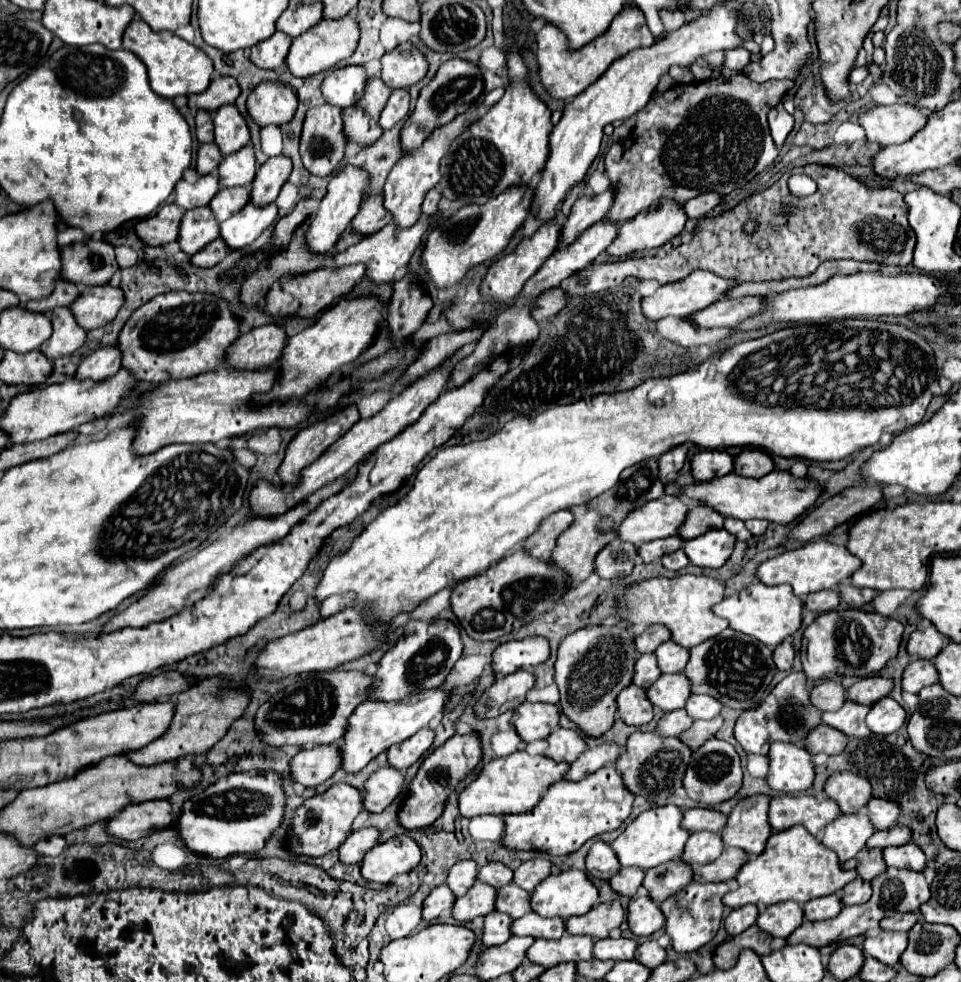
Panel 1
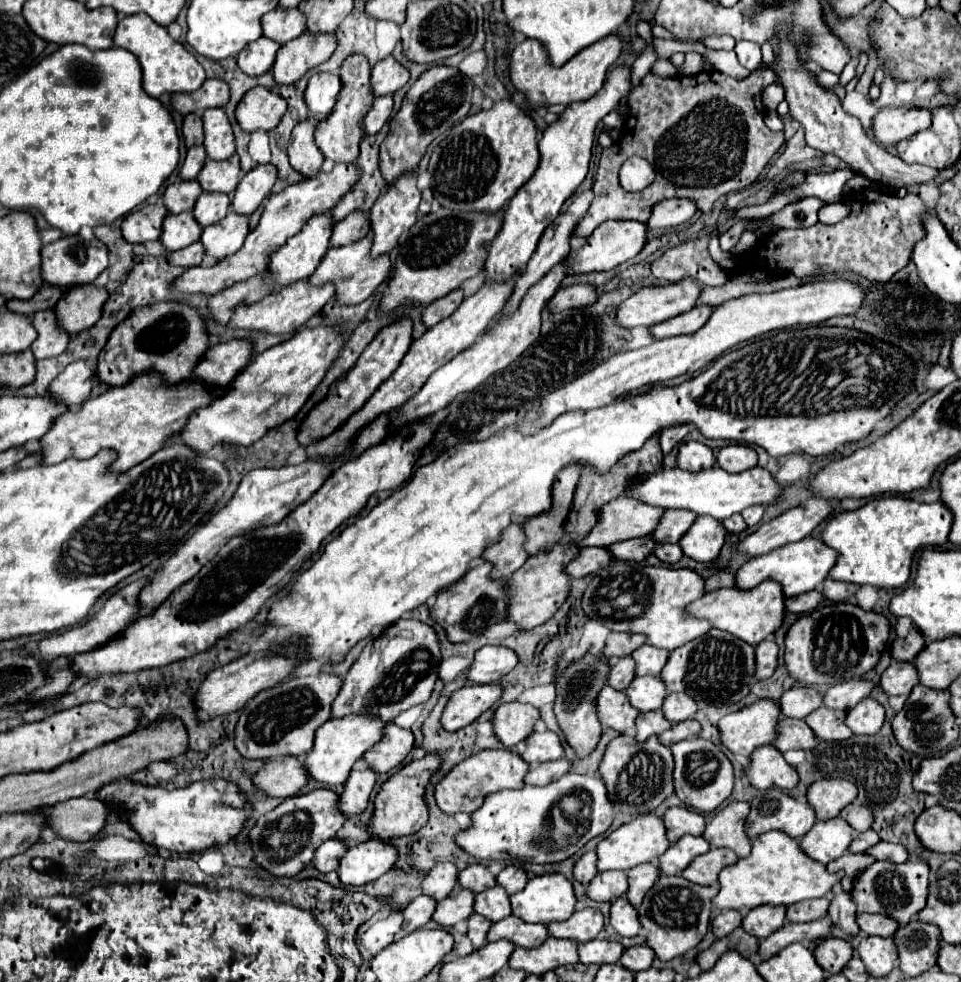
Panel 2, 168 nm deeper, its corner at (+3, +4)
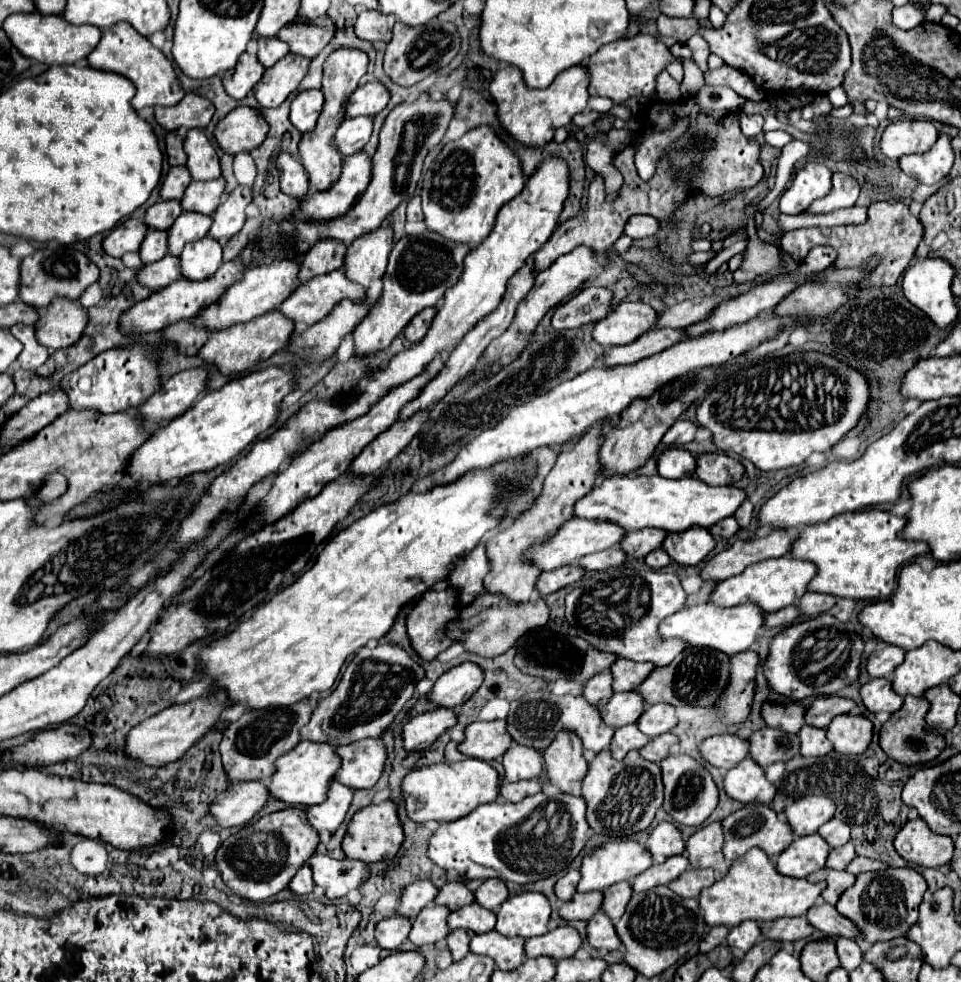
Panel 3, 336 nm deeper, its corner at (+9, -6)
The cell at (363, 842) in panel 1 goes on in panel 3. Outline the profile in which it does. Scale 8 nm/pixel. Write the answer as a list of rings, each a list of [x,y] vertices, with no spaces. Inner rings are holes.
[[[303,865],[297,873],[295,873],[295,877],[291,879],[291,883],[289,883],[289,891],[293,893],[293,895],[307,895],[307,893],[311,893],[313,891],[313,879],[311,879],[311,873],[309,873],[309,865]]]

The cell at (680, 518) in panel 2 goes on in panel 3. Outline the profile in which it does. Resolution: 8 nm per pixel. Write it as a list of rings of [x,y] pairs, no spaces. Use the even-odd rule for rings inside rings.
[[[643,529],[637,533],[625,533],[625,537],[621,541],[621,549],[629,557],[645,557],[647,553],[651,553],[653,549],[659,549],[663,545],[665,535],[667,533],[661,529]]]

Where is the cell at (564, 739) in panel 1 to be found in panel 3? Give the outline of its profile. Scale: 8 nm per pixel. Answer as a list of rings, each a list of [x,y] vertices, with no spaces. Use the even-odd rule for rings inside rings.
[[[513,745],[503,755],[503,781],[535,779],[543,773],[543,755],[525,745]]]

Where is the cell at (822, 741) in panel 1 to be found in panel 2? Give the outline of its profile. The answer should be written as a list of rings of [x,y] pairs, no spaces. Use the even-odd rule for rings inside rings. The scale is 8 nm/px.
[[[781,719],[779,723],[779,739],[777,747],[779,751],[789,751],[789,749],[813,749],[819,743],[819,737],[815,731],[803,721],[803,719]]]

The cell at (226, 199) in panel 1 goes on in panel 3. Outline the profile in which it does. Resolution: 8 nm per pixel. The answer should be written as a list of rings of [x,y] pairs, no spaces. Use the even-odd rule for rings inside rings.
[[[189,211],[181,213],[175,219],[175,223],[171,225],[171,229],[167,231],[167,235],[169,235],[167,253],[173,257],[179,257],[185,243],[203,239],[209,231],[209,221],[211,221],[209,215],[199,215],[199,213],[189,213]]]

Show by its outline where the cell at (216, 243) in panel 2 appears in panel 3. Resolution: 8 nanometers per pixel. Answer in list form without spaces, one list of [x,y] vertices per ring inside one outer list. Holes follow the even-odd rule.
[[[211,237],[185,245],[179,255],[181,275],[189,281],[209,279],[221,265],[221,245]]]

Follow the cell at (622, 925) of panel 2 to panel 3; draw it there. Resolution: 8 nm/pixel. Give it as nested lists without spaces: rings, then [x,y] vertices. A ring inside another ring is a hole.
[[[597,911],[587,921],[587,941],[593,949],[613,951],[613,949],[621,947],[621,941],[617,941],[617,933],[613,929],[613,923],[601,911]]]

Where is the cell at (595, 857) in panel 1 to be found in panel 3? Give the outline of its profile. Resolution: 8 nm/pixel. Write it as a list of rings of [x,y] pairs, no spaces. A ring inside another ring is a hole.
[[[569,871],[569,873],[565,873],[565,875],[555,883],[555,895],[557,895],[557,899],[569,901],[569,897],[573,897],[573,893],[575,893],[575,885],[577,885],[579,879],[581,879],[579,871]]]

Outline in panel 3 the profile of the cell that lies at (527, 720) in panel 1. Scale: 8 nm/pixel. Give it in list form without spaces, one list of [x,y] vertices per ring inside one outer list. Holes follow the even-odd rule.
[[[475,721],[467,725],[465,739],[459,743],[459,751],[467,757],[493,761],[501,759],[511,741],[505,733],[505,721]]]

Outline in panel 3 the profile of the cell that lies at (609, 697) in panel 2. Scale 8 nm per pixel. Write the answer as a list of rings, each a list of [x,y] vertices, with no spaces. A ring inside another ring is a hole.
[[[533,691],[517,701],[511,701],[511,709],[507,715],[507,731],[515,743],[533,747],[537,751],[547,749],[559,731],[575,733],[581,739],[583,747],[595,753],[607,749],[609,741],[613,739],[613,729],[609,729],[609,725],[601,721],[601,713],[597,711],[597,707],[589,705],[583,697],[553,695],[549,691]]]

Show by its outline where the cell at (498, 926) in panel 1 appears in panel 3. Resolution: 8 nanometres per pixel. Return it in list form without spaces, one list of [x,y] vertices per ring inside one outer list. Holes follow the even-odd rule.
[[[457,929],[457,931],[451,931],[447,935],[447,947],[451,951],[451,957],[453,961],[459,961],[461,957],[465,957],[465,953],[469,951],[469,941],[475,933],[469,933],[467,929]]]

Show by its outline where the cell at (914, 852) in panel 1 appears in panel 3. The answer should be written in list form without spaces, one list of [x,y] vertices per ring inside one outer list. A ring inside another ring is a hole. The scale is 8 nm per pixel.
[[[855,857],[849,865],[847,865],[847,871],[853,873],[853,875],[859,875],[859,873],[865,873],[865,871],[883,871],[887,865],[881,863],[881,861],[873,861],[873,859],[867,859],[867,857]]]

